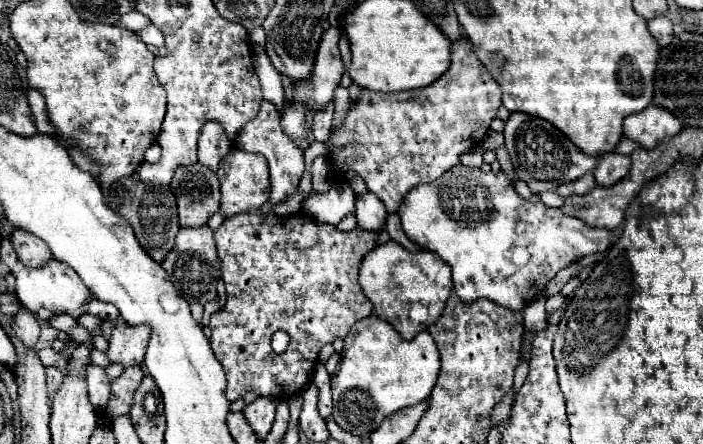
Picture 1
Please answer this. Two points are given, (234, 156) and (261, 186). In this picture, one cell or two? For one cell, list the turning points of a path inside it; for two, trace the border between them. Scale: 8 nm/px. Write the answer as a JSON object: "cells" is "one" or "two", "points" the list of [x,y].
{"cells":"one","points":[[255,188]]}

